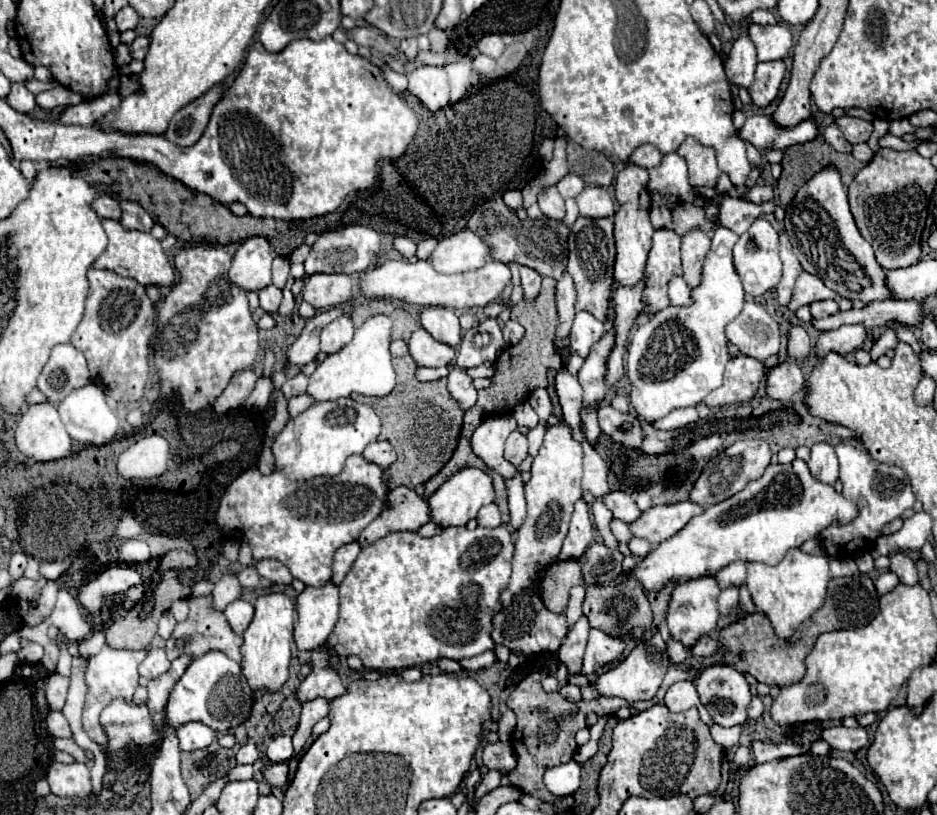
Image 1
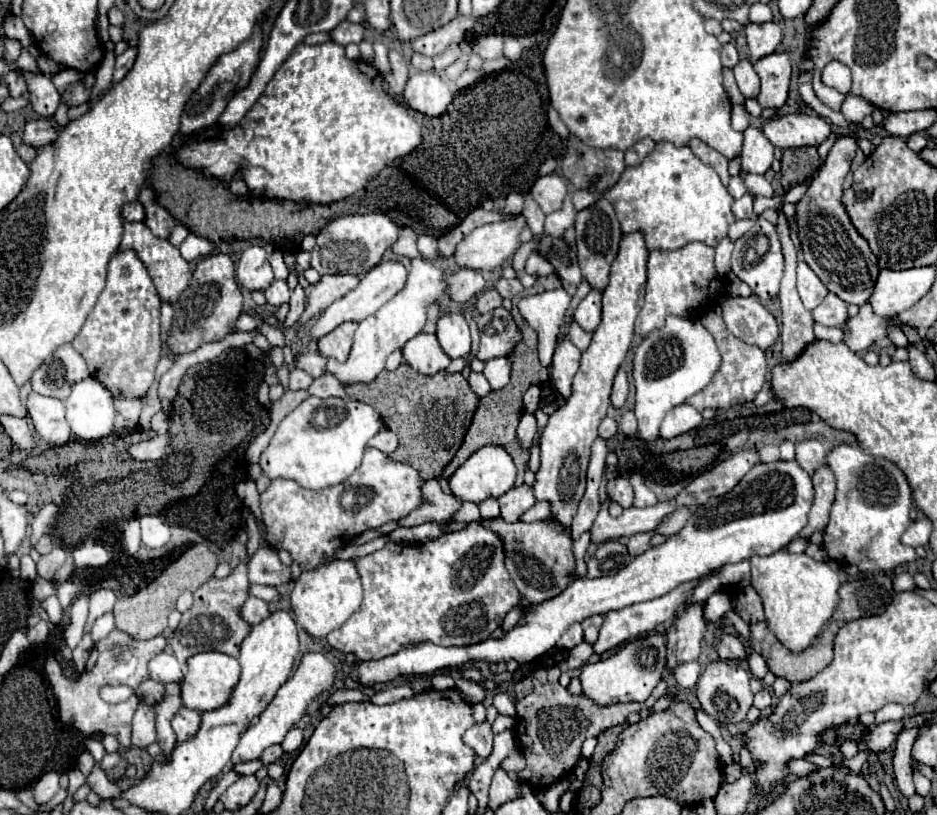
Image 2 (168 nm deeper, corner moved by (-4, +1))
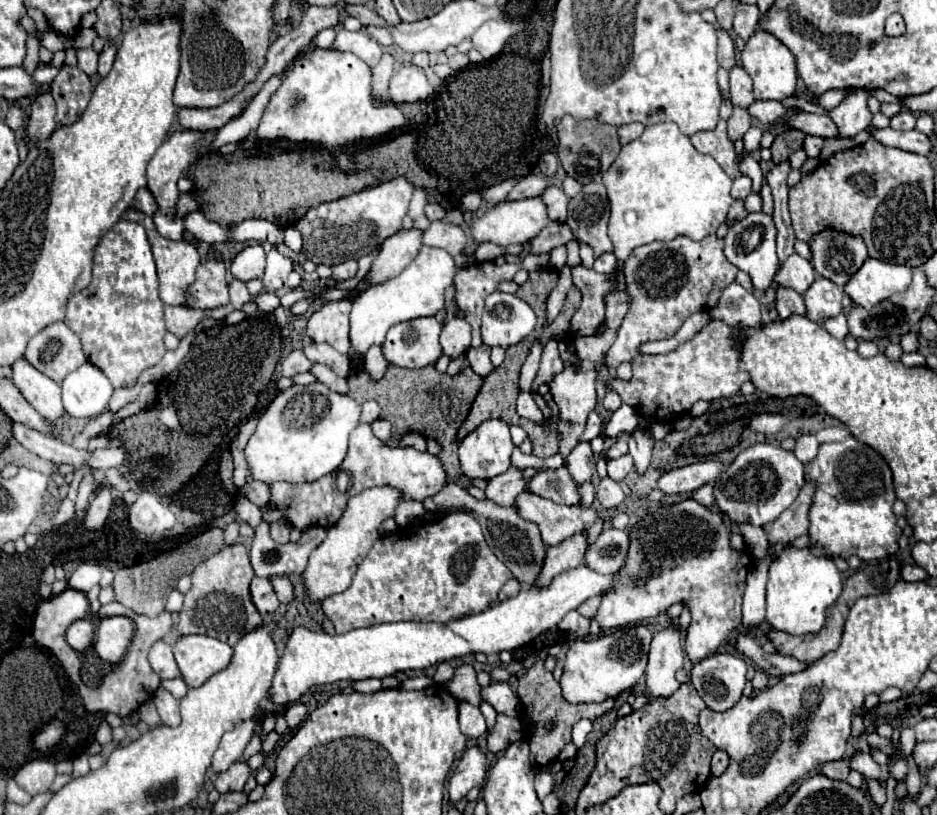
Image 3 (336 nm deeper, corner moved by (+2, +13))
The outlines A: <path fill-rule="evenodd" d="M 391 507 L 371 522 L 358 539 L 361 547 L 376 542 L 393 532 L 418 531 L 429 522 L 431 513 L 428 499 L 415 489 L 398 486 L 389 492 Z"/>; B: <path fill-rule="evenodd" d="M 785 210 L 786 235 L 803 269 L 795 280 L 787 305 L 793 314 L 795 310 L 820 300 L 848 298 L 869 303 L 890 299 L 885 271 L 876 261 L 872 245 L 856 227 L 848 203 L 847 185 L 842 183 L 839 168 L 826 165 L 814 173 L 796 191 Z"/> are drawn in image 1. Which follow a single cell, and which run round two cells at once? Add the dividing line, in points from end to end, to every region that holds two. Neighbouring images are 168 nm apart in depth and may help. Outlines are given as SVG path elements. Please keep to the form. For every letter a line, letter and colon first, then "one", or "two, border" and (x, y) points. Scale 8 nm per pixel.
A: one
B: two, border (803, 270), (816, 275), (840, 297)

